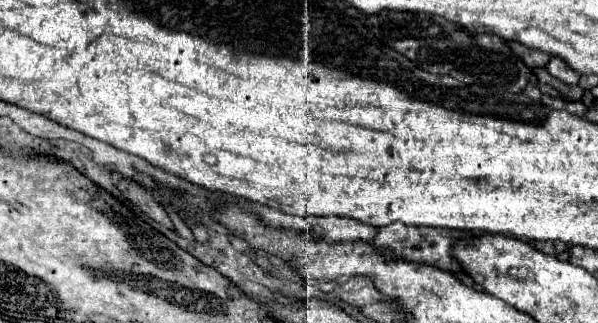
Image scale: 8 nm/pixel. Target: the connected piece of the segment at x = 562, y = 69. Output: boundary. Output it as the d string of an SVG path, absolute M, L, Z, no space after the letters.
M552 58L552 60L548 62L546 70L548 70L554 78L558 78L558 80L570 84L570 86L578 84L578 80L580 80L580 74L578 74L578 72L572 72L572 68L568 68L568 64L564 64L564 60L560 60L560 58Z

